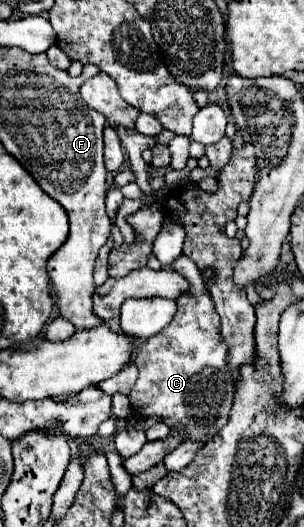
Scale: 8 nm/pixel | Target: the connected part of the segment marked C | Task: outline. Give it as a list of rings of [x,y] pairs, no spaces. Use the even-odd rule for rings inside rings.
[[[179,256],[177,262],[173,264],[173,270],[179,272],[189,282],[191,290],[177,298],[177,314],[173,316],[173,322],[163,332],[159,332],[151,340],[143,340],[135,344],[133,360],[139,368],[139,378],[129,392],[129,400],[137,416],[141,418],[157,416],[159,422],[165,422],[169,428],[179,430],[181,434],[185,434],[187,440],[199,440],[201,444],[207,444],[225,426],[225,420],[229,420],[235,382],[225,360],[227,346],[219,336],[219,316],[217,310],[213,308],[213,298],[207,292],[201,270],[187,256]]]

